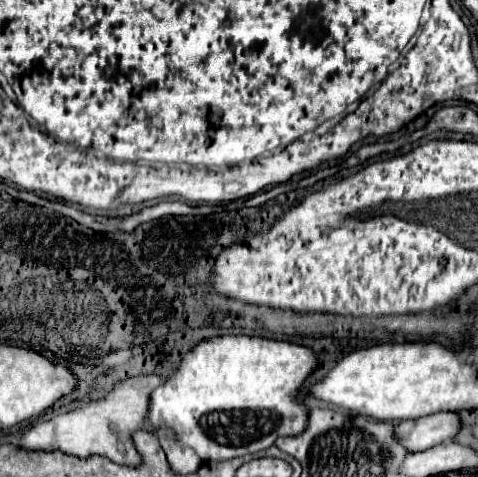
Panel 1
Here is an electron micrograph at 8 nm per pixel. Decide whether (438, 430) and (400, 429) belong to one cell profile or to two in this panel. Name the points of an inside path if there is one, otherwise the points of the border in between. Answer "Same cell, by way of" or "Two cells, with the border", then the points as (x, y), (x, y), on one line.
Same cell, by way of (414, 442)

